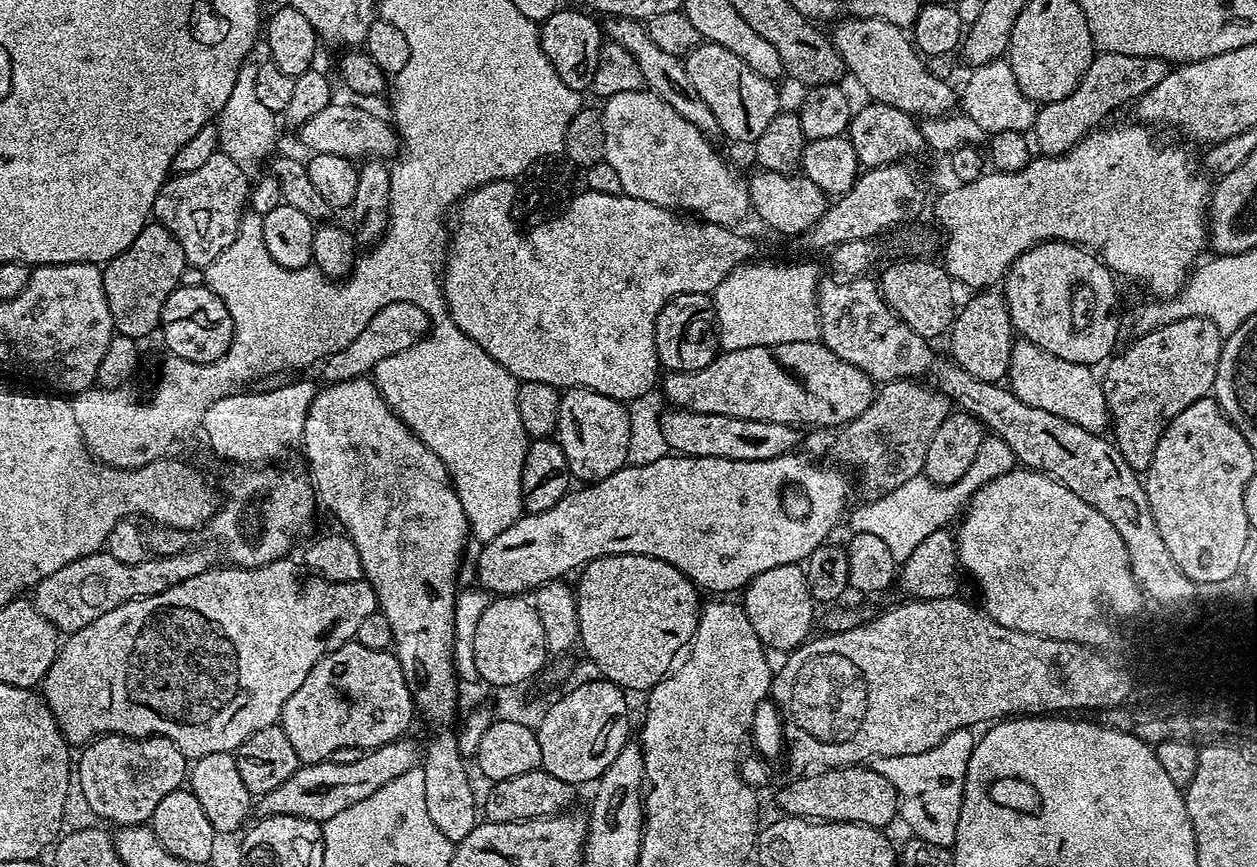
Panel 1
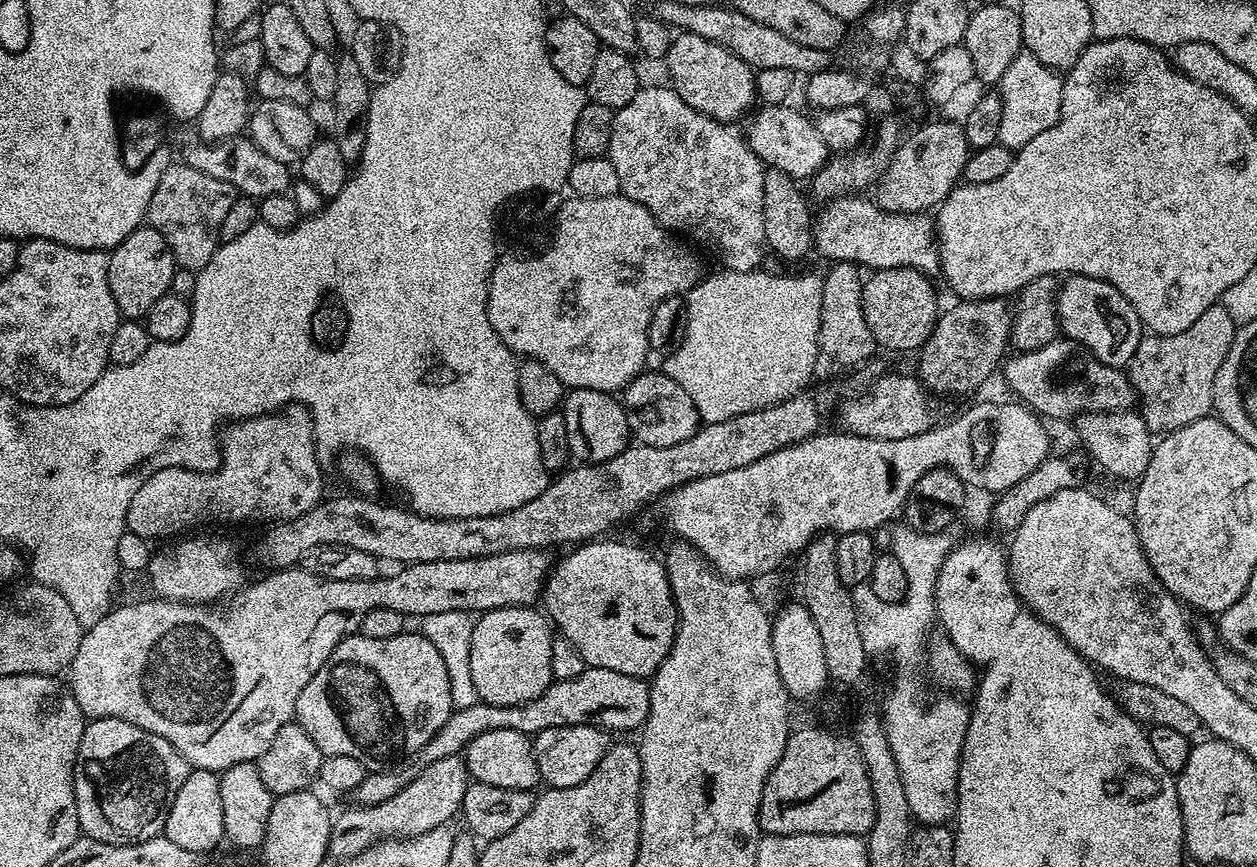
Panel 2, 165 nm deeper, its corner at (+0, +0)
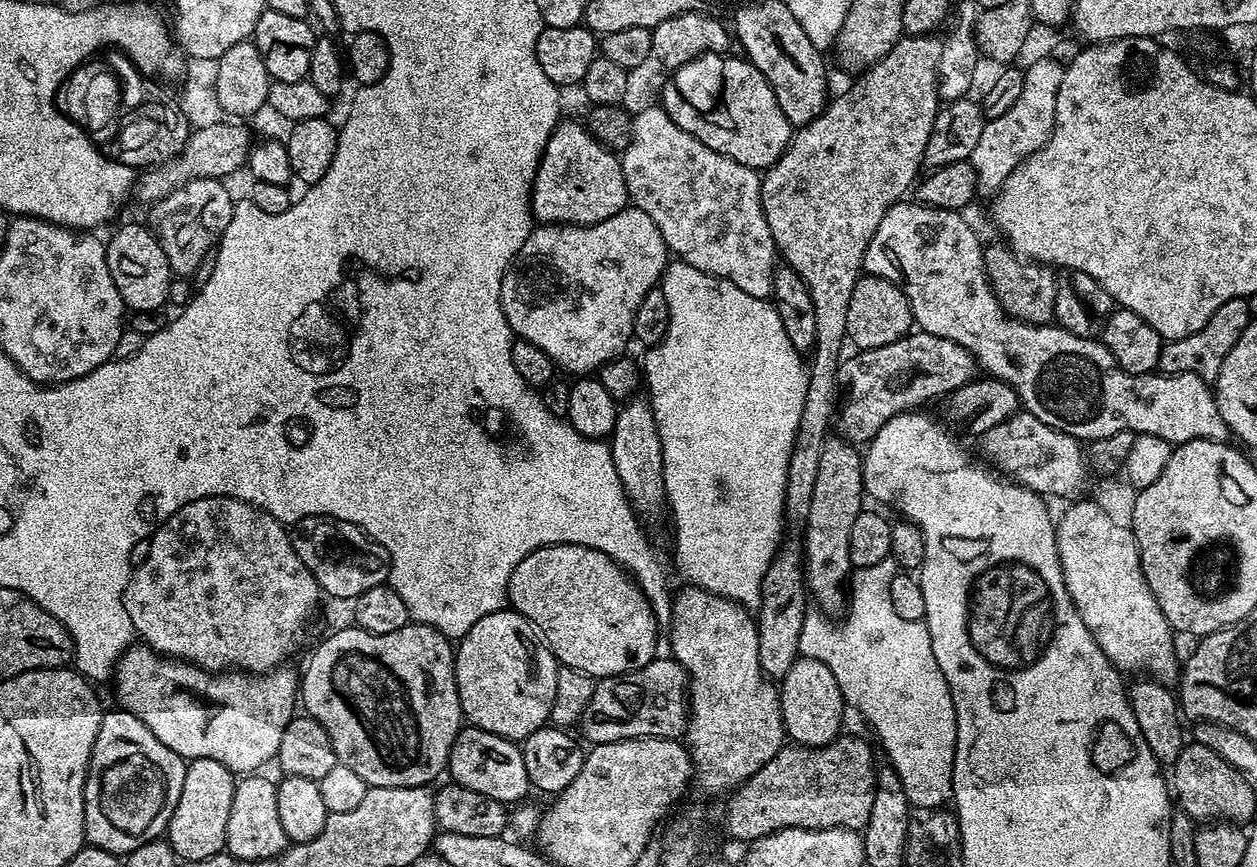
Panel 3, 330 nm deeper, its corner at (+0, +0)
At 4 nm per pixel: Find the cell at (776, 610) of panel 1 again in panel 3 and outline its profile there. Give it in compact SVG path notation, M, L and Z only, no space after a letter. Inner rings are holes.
M800 656L779 681L778 691L784 730L789 741L805 744L807 748L821 748L841 735L840 715L846 712L846 705L834 674L830 674L830 666L812 656Z

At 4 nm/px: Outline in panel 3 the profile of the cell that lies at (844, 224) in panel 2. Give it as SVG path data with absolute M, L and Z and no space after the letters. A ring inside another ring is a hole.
M901 202L892 208L888 208L882 218L882 222L878 222L878 230L874 234L874 238L870 238L870 246L866 246L863 271L867 275L881 276L890 282L901 285L912 307L912 318L915 327L926 334L934 334L938 338L950 338L950 342L958 342L958 346L965 348L976 359L977 365L983 371L984 368L988 371L985 373L989 377L997 380L1005 380L1016 391L1023 411L1034 414L1034 418L1038 418L1038 422L1046 422L1046 426L1054 426L1054 430L1070 434L1073 438L1081 442L1110 438L1110 434L1118 434L1119 432L1134 432L1141 436L1157 436L1173 446L1185 444L1191 440L1227 441L1229 439L1230 433L1228 427L1226 426L1226 422L1222 422L1222 414L1218 414L1216 397L1213 389L1210 387L1209 381L1203 380L1201 376L1195 376L1194 374L1174 374L1173 376L1163 374L1149 374L1147 376L1130 374L1123 366L1116 363L1114 354L1110 354L1110 350L1099 339L1091 336L1079 336L1073 332L1067 332L1065 328L1053 326L1052 324L1027 324L1024 320L1010 318L1008 313L1004 311L1003 306L998 302L996 292L993 290L991 284L989 284L988 276L984 272L985 245L983 243L980 244L975 230L960 217L963 215L959 211L950 208L931 208L929 204L919 202L908 203Z

